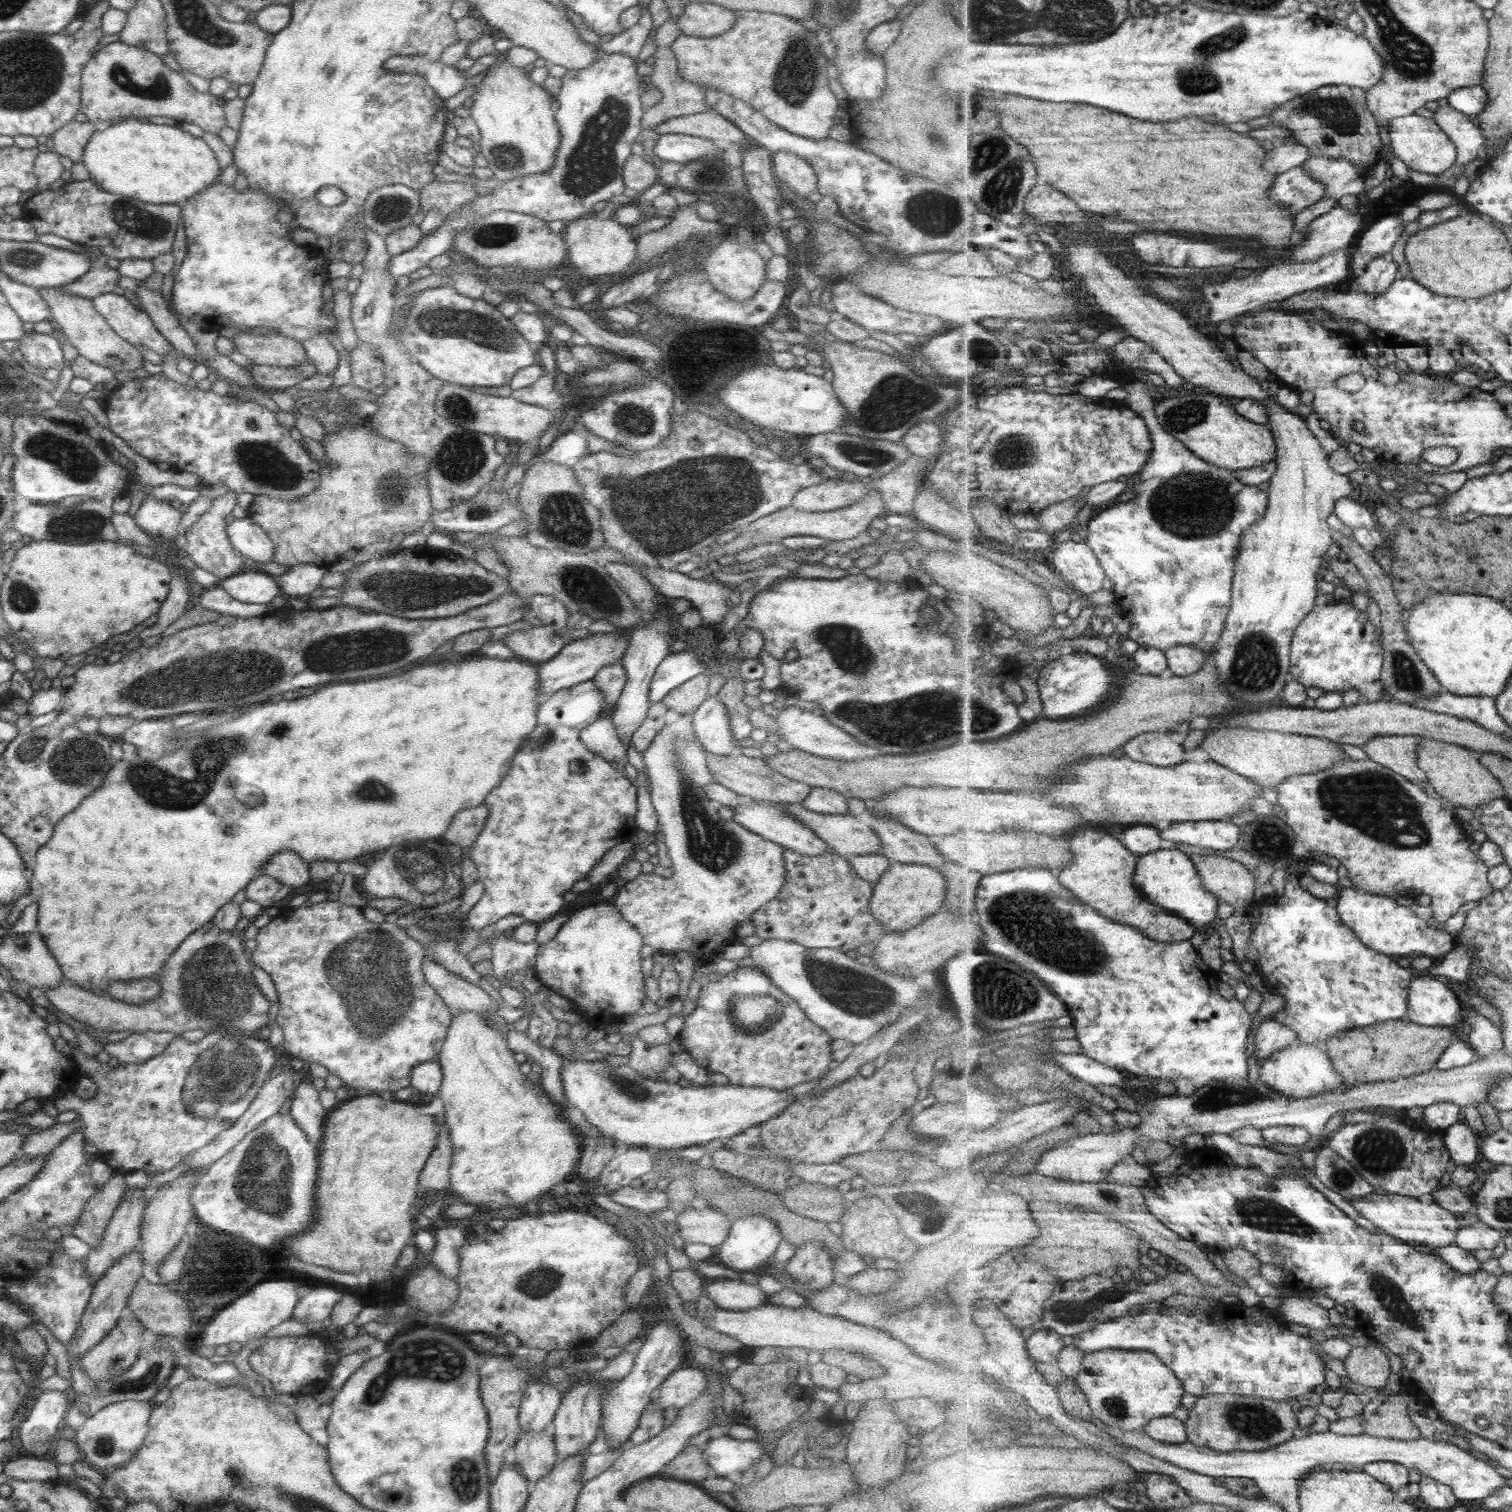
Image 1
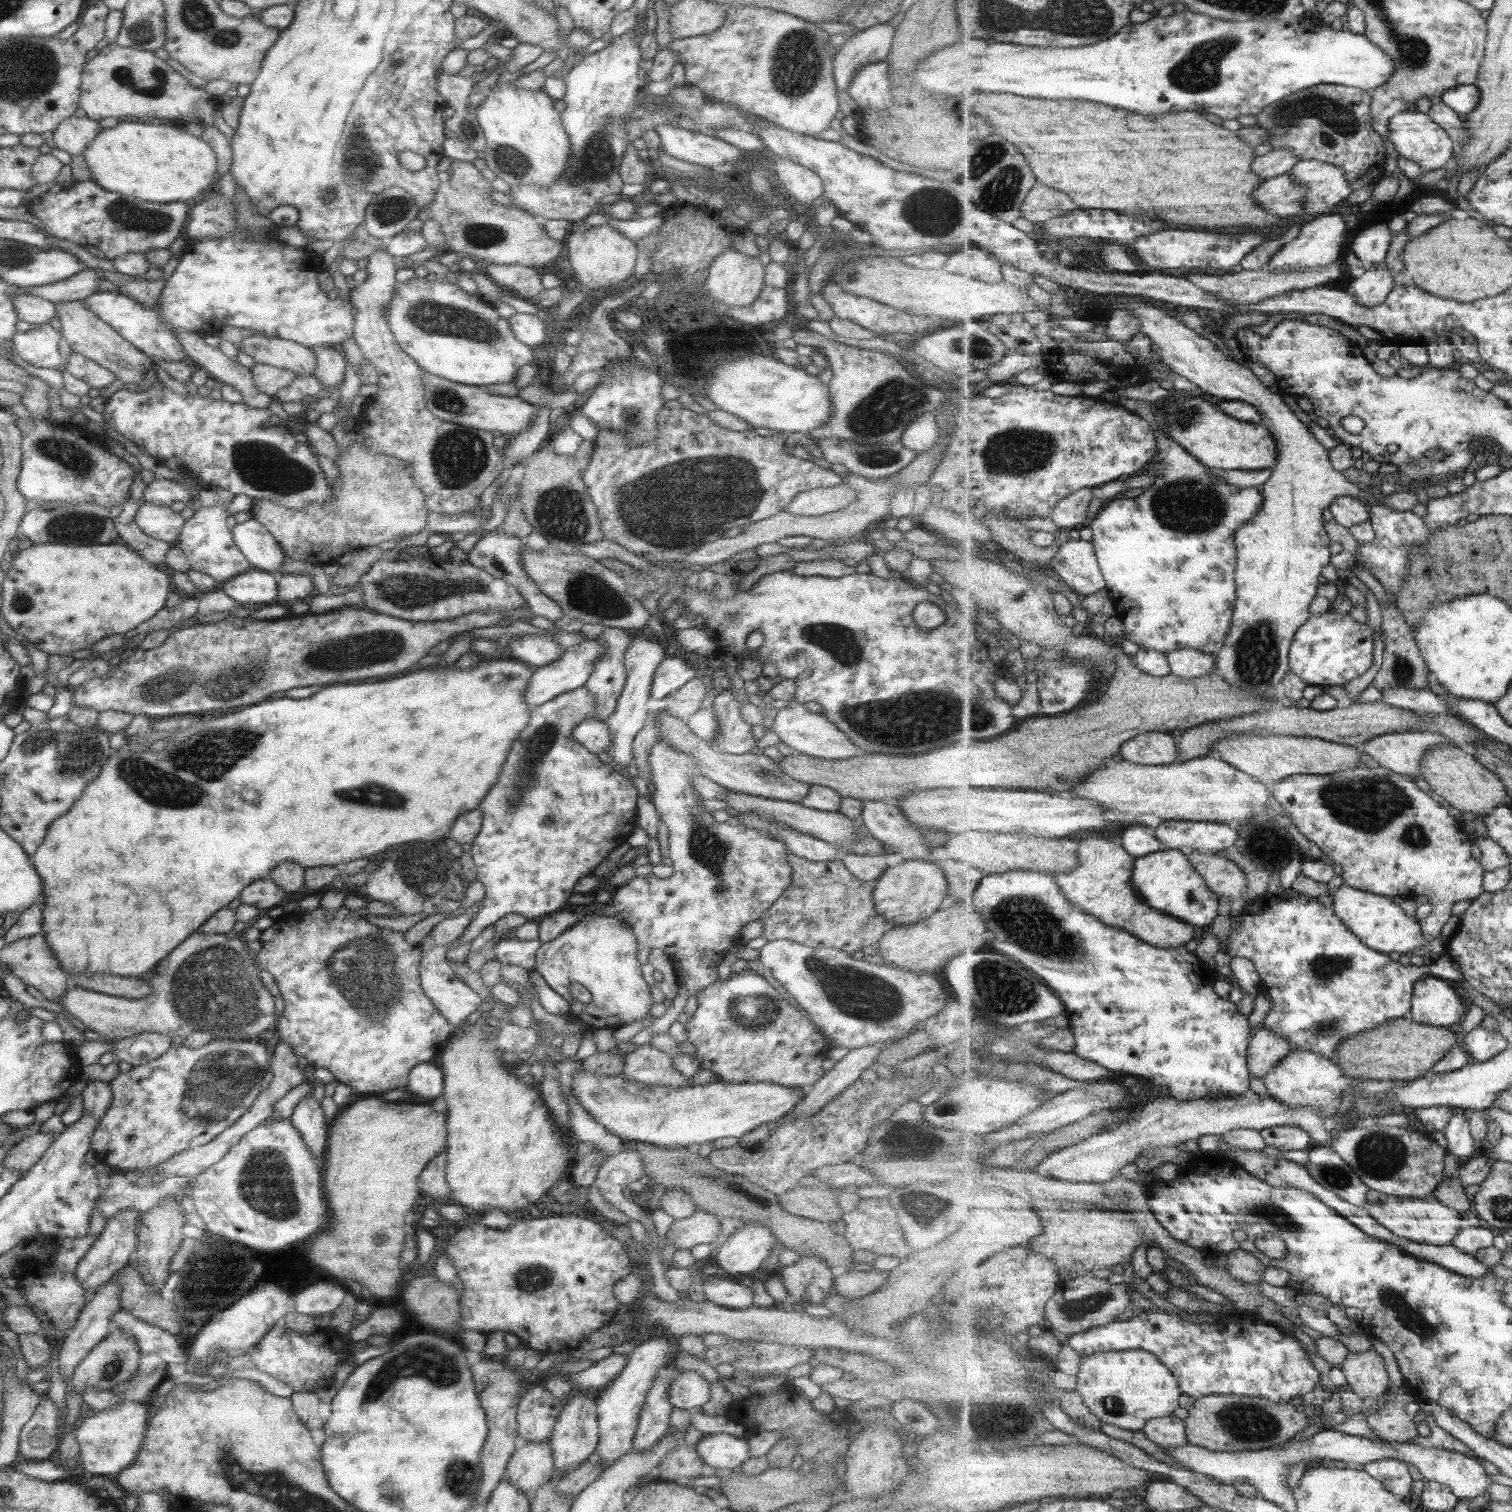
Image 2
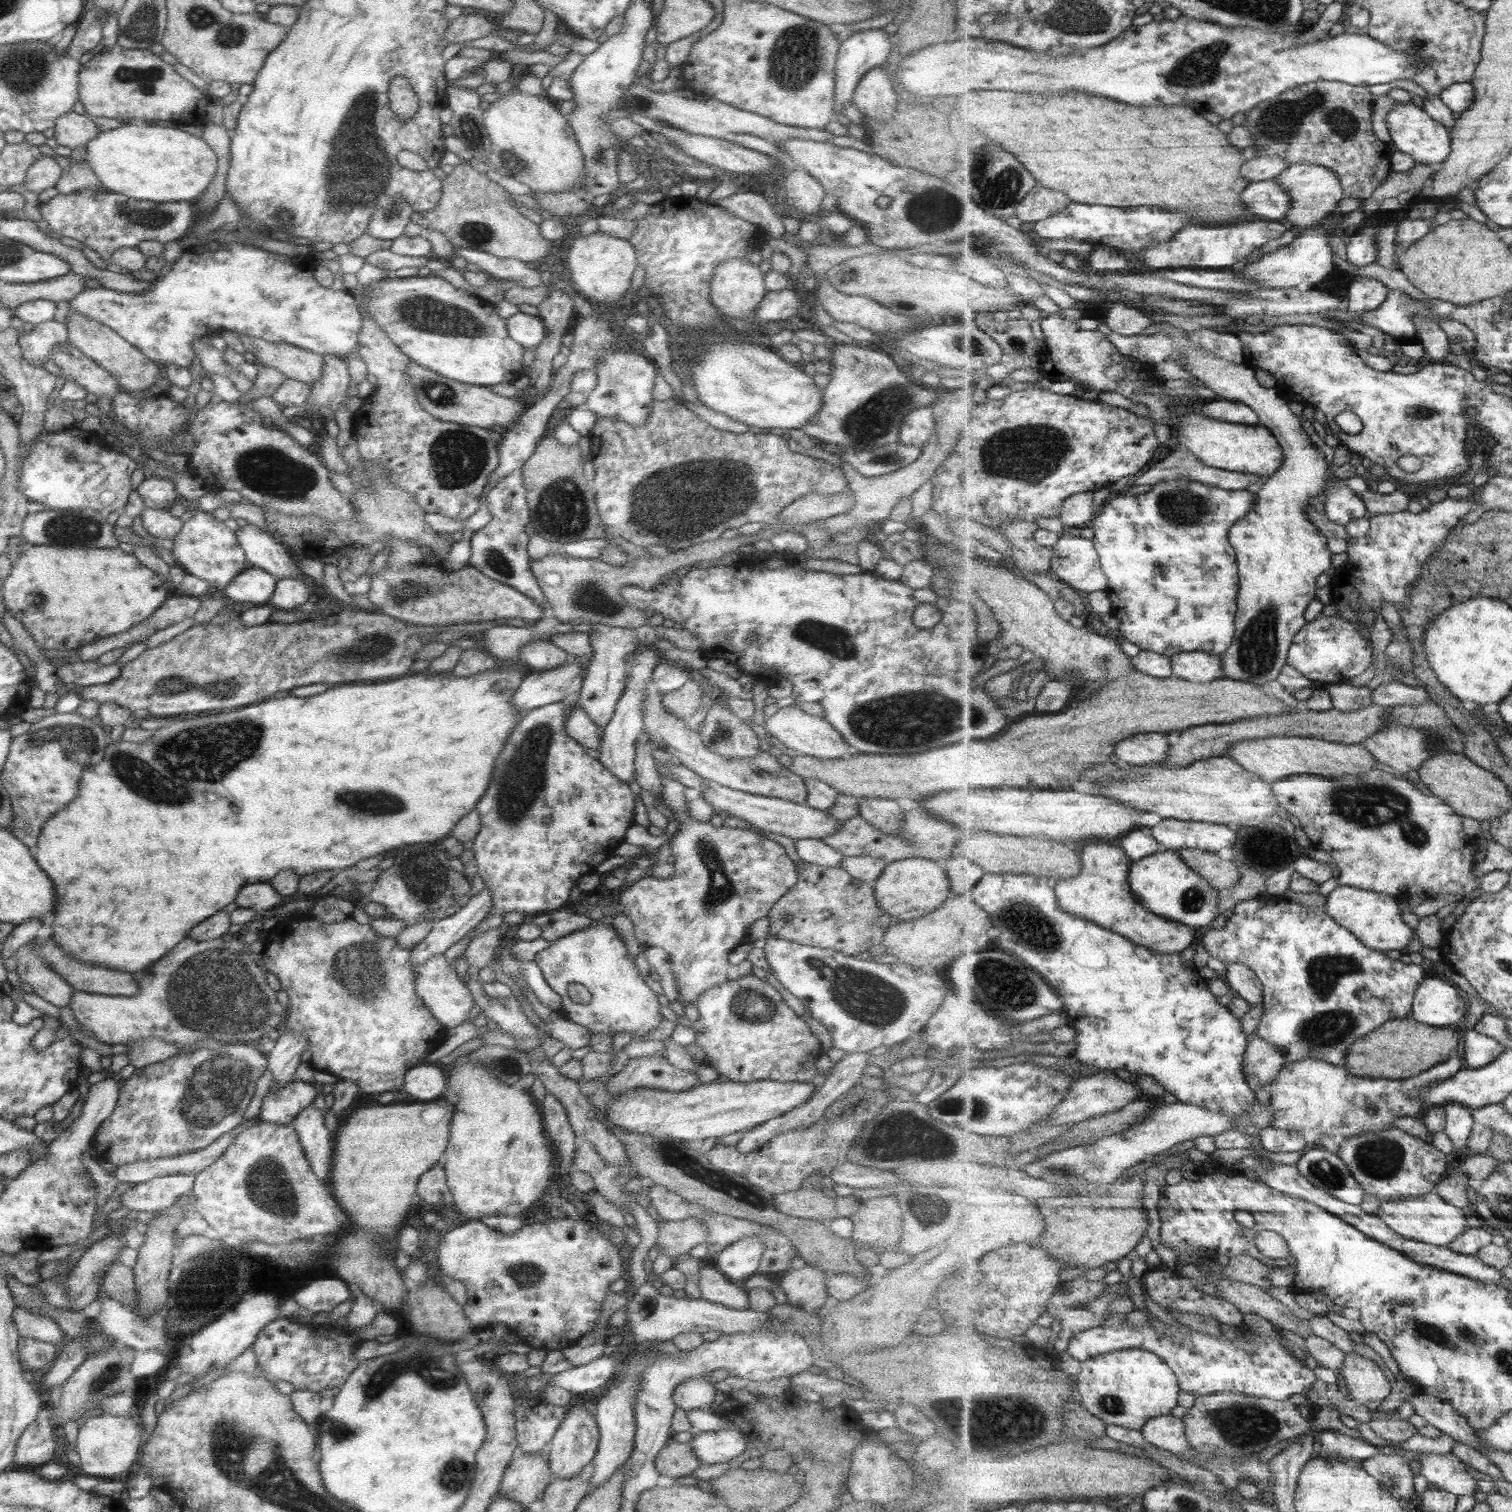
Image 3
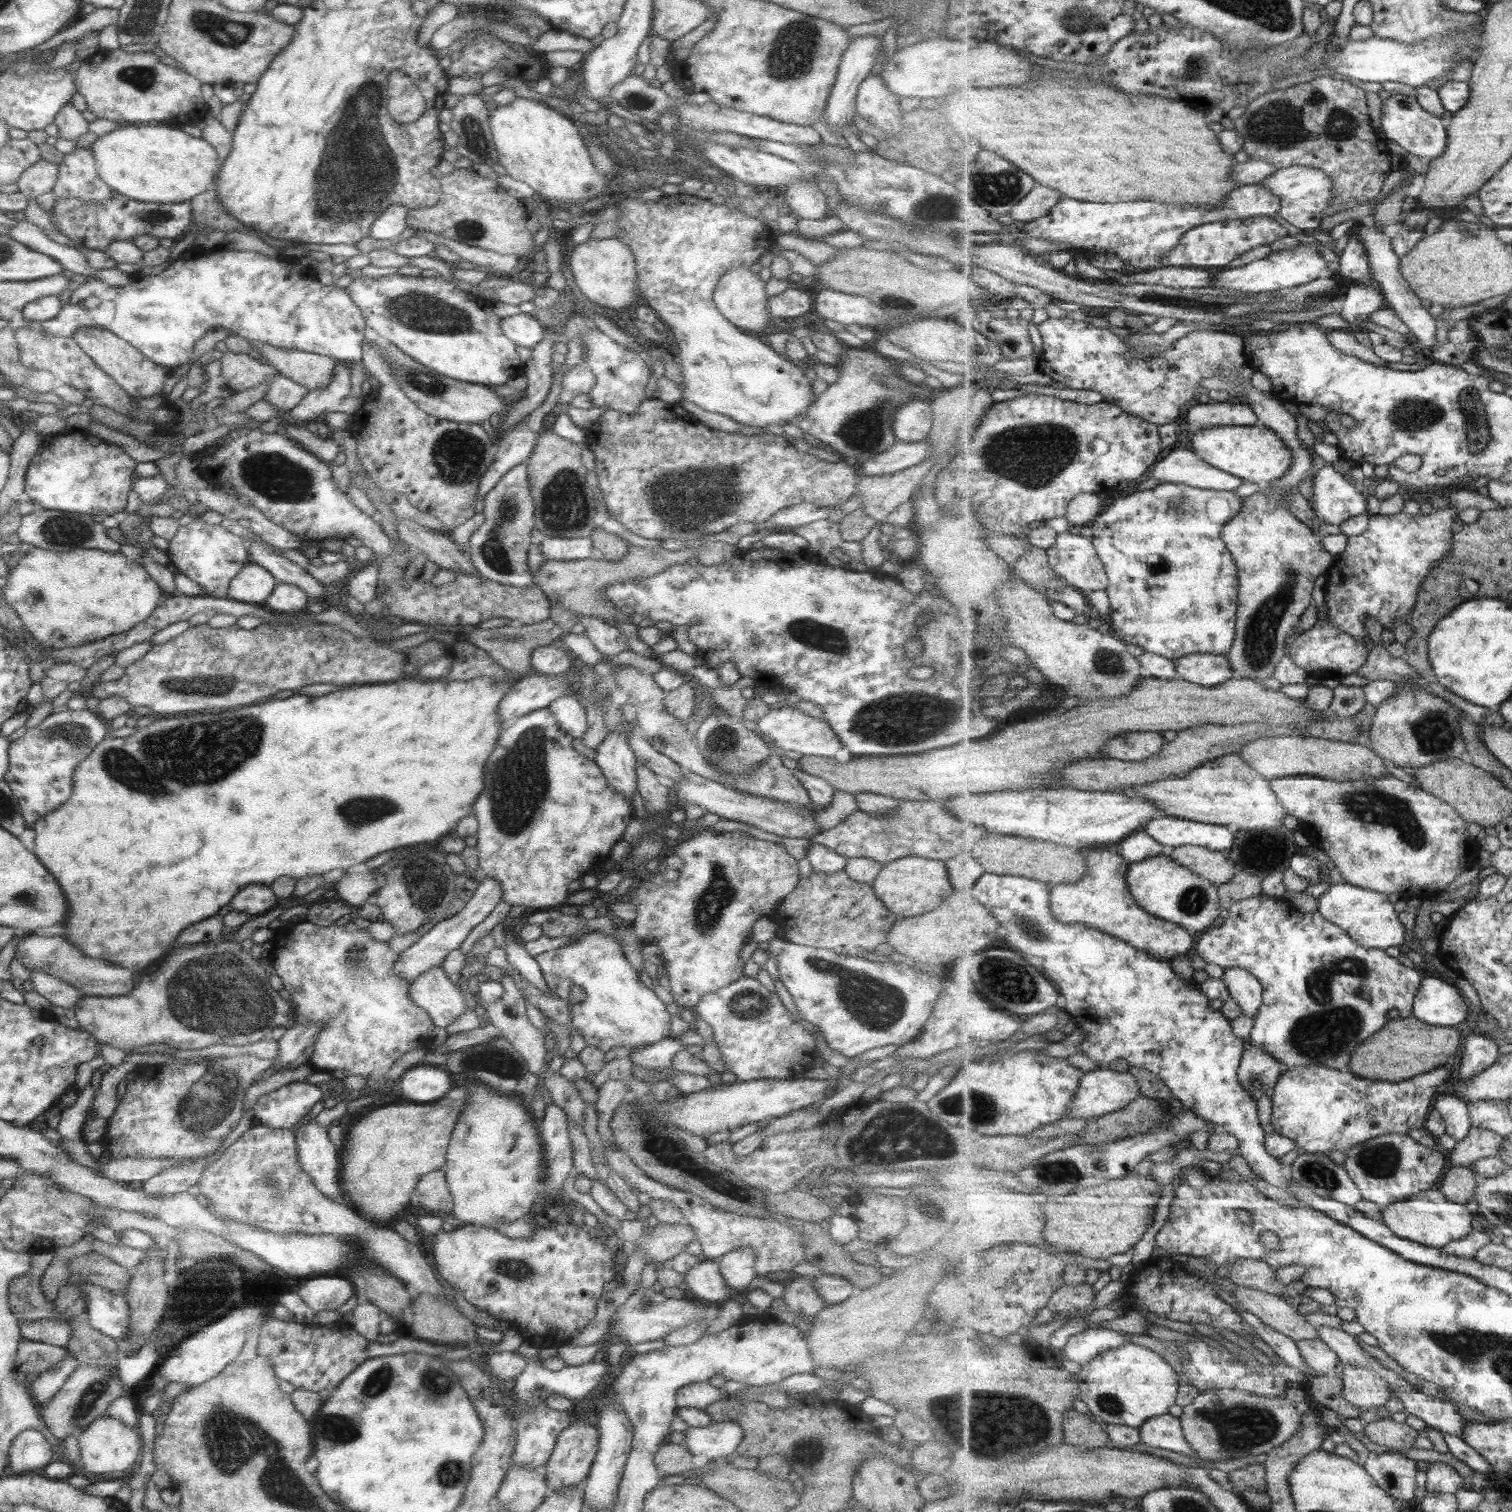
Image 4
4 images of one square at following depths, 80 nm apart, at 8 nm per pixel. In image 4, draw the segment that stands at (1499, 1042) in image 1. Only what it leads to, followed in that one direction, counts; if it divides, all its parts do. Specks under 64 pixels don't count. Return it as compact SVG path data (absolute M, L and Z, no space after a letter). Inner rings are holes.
M1477 1029L1466 1038L1465 1044L1458 1082L1468 1082L1471 1077L1491 1068L1500 1058L1501 1048L1497 1040Z

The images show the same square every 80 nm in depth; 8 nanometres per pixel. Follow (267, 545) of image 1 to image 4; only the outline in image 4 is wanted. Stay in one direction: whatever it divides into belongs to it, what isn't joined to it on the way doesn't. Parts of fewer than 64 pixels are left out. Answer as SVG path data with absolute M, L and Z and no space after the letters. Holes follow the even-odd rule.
M263 540L261 541L263 542L263 545L257 545L257 543L248 541L249 563L258 564L265 568L265 570L268 570L269 574L272 574L272 577L277 583L292 584L293 586L296 586L299 590L305 592L309 601L316 601L319 596L323 594L323 585L320 582L317 582L317 580L315 580L315 578L306 570L303 570L299 565L296 565L289 556L279 555L271 551L271 549L267 549L267 547L265 547L265 542Z

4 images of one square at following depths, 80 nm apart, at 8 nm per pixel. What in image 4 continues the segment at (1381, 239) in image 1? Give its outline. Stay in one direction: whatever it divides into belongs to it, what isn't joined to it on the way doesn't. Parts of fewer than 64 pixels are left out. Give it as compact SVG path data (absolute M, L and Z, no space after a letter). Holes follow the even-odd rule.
M1356 236L1350 238L1339 258L1339 265L1335 268L1337 276L1349 278L1353 282L1367 281L1372 268L1365 245Z

